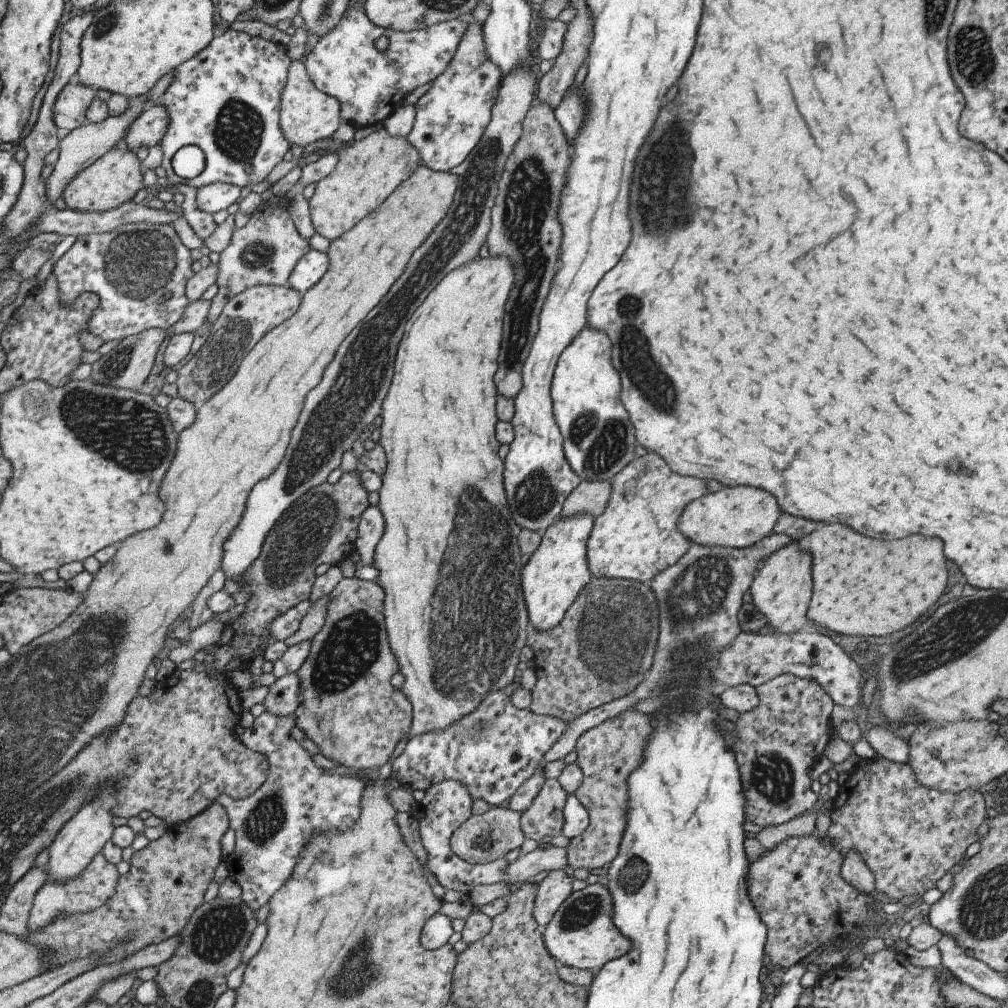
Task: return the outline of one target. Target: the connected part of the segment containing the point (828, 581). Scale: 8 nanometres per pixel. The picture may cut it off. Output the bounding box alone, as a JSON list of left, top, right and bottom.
[798,524,948,636]

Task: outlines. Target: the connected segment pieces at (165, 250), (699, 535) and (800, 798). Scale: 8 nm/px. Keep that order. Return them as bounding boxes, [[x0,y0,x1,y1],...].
[[51,223,194,343],[677,486,780,549],[728,674,835,826]]

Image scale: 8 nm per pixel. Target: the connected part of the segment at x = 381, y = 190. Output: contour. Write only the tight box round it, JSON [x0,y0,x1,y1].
[309,127,422,241]

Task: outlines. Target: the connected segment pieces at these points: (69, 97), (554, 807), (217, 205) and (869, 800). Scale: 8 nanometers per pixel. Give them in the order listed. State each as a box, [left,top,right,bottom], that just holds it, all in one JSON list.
[[53,83,97,134],[521,779,567,840],[196,182,240,213],[827,757,988,900]]

